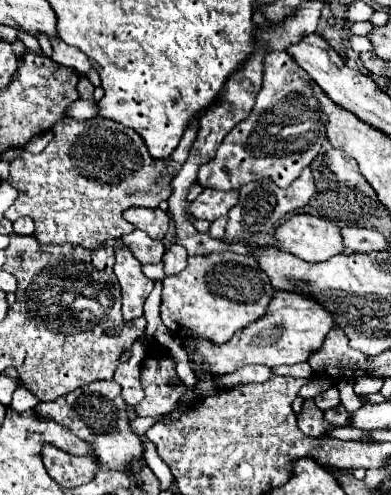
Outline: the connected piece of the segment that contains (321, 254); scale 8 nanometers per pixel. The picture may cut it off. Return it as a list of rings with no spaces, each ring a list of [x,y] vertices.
[[[295,214],[275,230],[277,246],[305,262],[323,262],[345,250],[341,228],[329,220]]]

